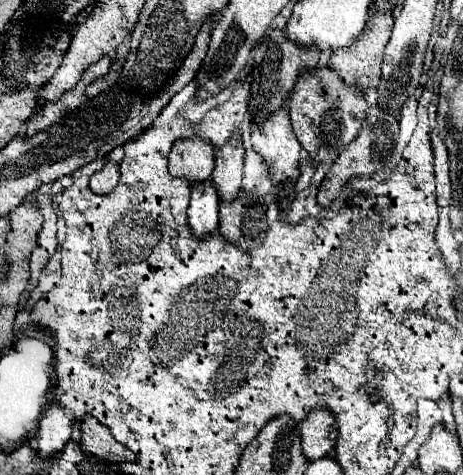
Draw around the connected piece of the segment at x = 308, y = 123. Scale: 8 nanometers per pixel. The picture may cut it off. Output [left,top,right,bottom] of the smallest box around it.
[288,67,366,165]

